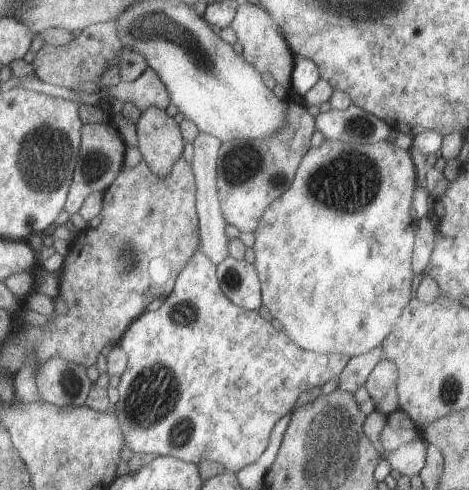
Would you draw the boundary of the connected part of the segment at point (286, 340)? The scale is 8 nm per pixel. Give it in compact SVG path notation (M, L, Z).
M202 249L195 251L192 259L182 268L180 275L176 278L174 289L170 295L165 297L160 308L153 312L144 311L142 315L138 316L138 319L134 319L118 345L128 355L127 367L120 375L120 383L117 386L119 401L114 406L114 411L121 421L121 429L125 433L125 445L134 454L152 453L152 455L172 456L195 464L206 461L206 459L218 461L224 465L226 471L231 472L240 471L243 467L254 463L266 451L274 425L278 423L280 417L284 417L286 413L292 411L301 392L312 387L322 387L328 381L332 381L334 377L339 377L349 361L349 357L346 355L321 354L302 349L302 347L298 347L297 343L294 343L293 339L290 339L287 333L284 333L284 330L278 331L271 322L262 318L258 310L242 309L234 305L220 289L217 266L202 253Z

